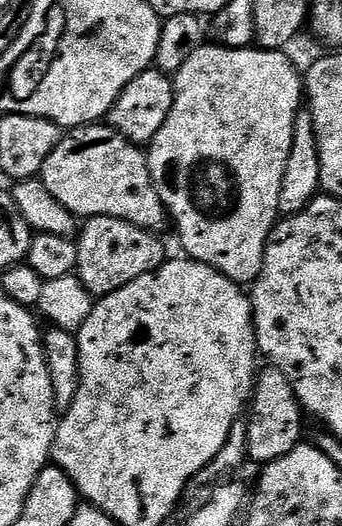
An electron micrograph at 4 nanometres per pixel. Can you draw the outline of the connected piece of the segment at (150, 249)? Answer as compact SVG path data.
M91 218L80 227L76 239L79 260L76 277L94 299L105 298L111 292L119 292L123 284L155 272L167 261L165 246L152 230L144 230L122 218Z

